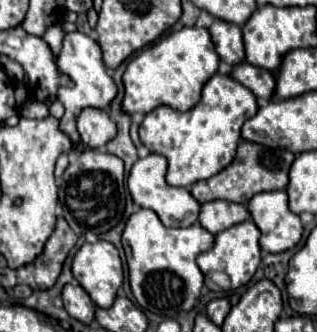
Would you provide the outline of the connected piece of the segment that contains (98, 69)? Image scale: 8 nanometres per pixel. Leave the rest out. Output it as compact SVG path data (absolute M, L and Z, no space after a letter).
M74 31L74 33L66 33L64 37L64 45L62 45L62 51L58 55L58 69L66 75L70 75L70 79L74 81L74 87L62 87L58 91L58 101L64 105L66 113L64 117L60 119L60 129L64 133L68 133L72 137L72 141L78 145L80 143L80 137L78 137L78 129L76 129L76 119L78 115L88 109L88 107L94 107L94 109L108 109L110 103L116 99L118 95L118 87L114 83L114 79L106 73L106 67L104 67L104 61L102 61L102 51L100 51L100 45L90 39L88 35L80 33L80 31Z

